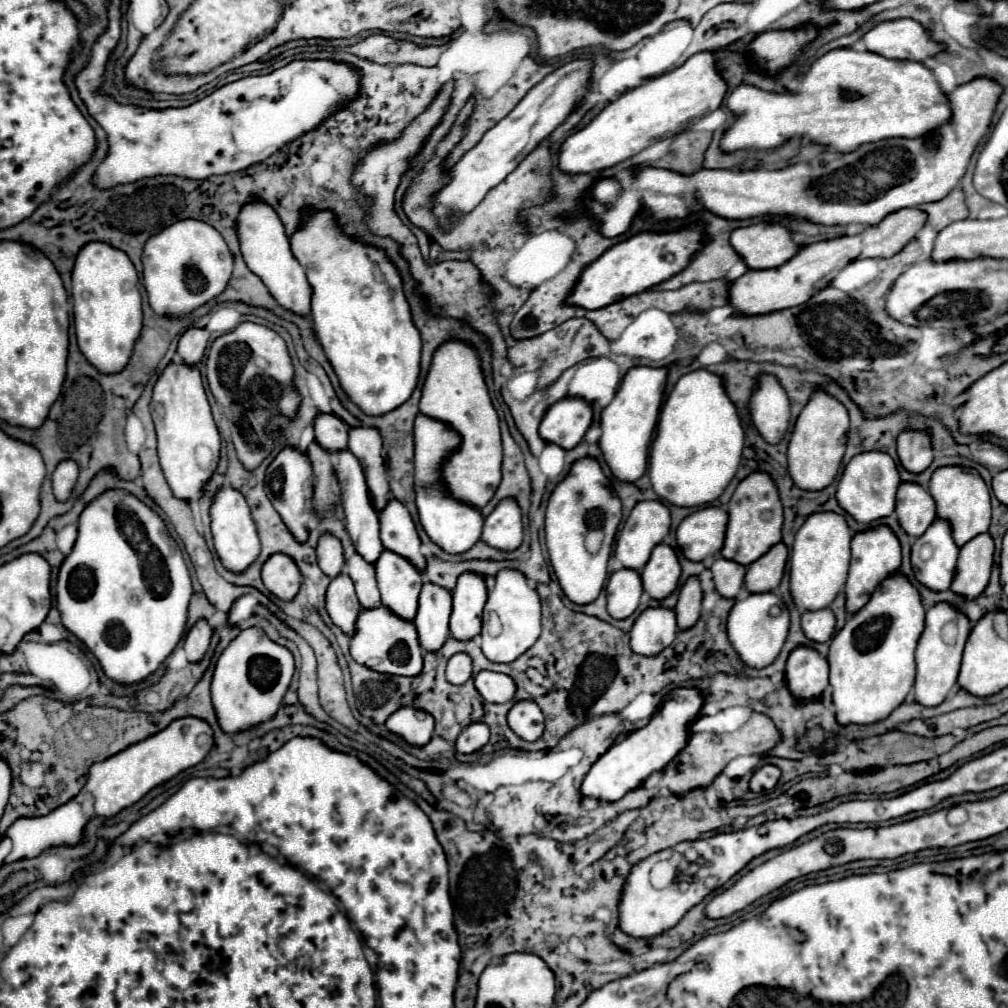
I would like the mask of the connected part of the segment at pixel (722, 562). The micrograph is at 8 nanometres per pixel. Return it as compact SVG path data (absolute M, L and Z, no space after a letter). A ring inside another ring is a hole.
M718 558L710 570L714 574L714 584L716 584L718 594L724 598L736 598L736 594L744 586L746 568L734 560Z

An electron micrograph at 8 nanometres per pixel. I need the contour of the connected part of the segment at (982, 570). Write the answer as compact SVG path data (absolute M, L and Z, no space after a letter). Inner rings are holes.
M988 532L974 536L966 546L960 548L956 576L952 580L952 590L966 598L976 598L984 592L990 570L994 564L994 540Z

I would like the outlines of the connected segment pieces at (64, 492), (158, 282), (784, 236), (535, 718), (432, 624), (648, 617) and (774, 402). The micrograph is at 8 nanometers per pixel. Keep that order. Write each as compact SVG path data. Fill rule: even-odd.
M62 460L58 462L54 474L52 474L52 488L54 496L58 500L66 500L76 484L78 478L78 464L74 460Z
M178 220L162 232L148 238L144 252L144 288L156 314L184 316L196 306L216 298L228 284L232 274L232 256L224 238L202 220Z
M770 222L736 228L730 244L738 250L738 254L742 254L744 262L752 270L782 266L782 262L788 262L800 250L786 226Z
M520 700L508 712L508 726L528 742L534 742L544 732L544 714L534 700Z
M426 582L420 592L418 612L414 624L418 628L418 640L424 650L438 650L448 638L448 618L452 610L450 590Z
M646 608L634 622L630 634L630 646L636 654L658 654L672 644L678 632L676 614L668 608Z
M774 374L758 376L758 388L754 390L748 408L752 422L762 438L770 444L780 442L788 428L790 402L786 390L778 382L778 378L774 378Z

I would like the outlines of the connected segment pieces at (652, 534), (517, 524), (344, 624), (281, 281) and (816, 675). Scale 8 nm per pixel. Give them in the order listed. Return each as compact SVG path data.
M658 500L638 502L638 504L632 508L628 520L624 522L624 528L622 528L620 534L618 534L614 556L622 562L624 568L640 570L640 568L648 562L652 548L662 542L662 538L668 534L668 530L670 530L670 510L668 510L668 506L664 506L664 504L658 502Z
M502 498L484 520L482 540L500 550L514 550L522 542L522 514L516 498Z
M338 574L332 578L326 592L326 610L332 622L340 626L348 636L352 636L360 612L360 602L354 592L354 582L348 574Z
M264 200L246 202L236 220L240 252L244 256L246 266L266 284L270 294L278 300L282 308L288 308L296 314L308 316L310 314L310 284L306 280L306 270L298 264L298 260L290 252L290 242L284 230L282 220L278 218L276 210L266 204Z
M810 646L794 648L786 664L786 682L802 698L822 696L828 686L828 660Z

